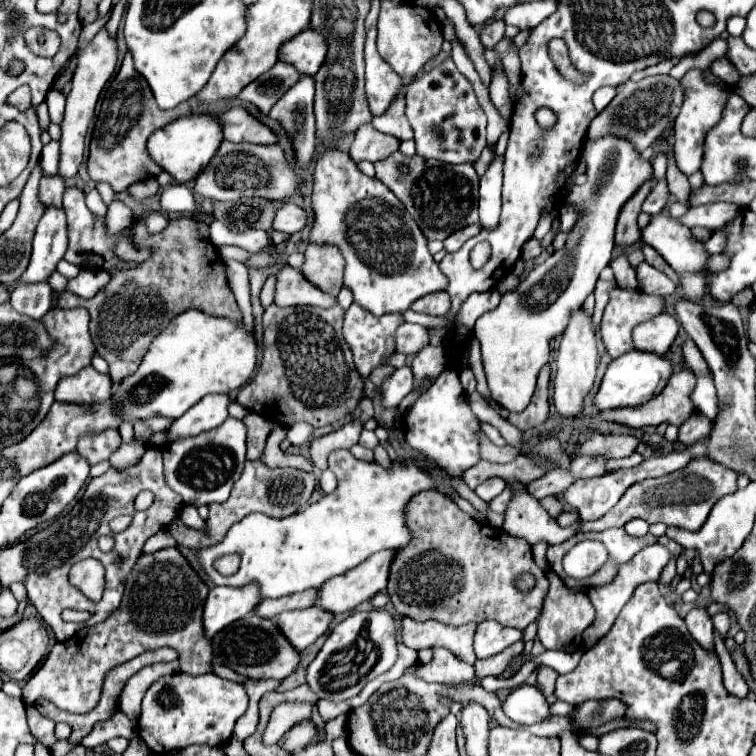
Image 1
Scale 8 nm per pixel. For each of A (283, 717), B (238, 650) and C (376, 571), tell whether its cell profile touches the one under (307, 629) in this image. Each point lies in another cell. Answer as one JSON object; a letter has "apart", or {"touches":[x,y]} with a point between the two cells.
{"A":"apart","B":{"touches":[287,636]},"C":{"touches":[325,609]}}

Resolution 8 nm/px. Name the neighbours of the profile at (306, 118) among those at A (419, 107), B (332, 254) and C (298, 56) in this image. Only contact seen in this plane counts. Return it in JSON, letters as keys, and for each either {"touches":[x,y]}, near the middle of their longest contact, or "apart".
{"A":"apart","B":"apart","C":{"touches":[307,75]}}

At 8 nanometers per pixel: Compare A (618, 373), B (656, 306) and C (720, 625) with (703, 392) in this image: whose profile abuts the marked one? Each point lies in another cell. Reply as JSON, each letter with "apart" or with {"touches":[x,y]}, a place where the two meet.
{"A":"apart","B":"apart","C":"apart"}

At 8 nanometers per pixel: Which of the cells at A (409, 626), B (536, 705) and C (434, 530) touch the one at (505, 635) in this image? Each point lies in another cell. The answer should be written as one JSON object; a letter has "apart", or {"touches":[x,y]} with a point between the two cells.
{"A":{"touches":[473,642]},"B":"apart","C":{"touches":[500,624]}}

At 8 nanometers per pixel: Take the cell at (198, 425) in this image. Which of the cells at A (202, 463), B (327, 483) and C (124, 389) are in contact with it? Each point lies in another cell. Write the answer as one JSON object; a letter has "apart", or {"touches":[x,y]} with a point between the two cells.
{"A":{"touches":[201,432]},"B":"apart","C":{"touches":[199,400]}}

